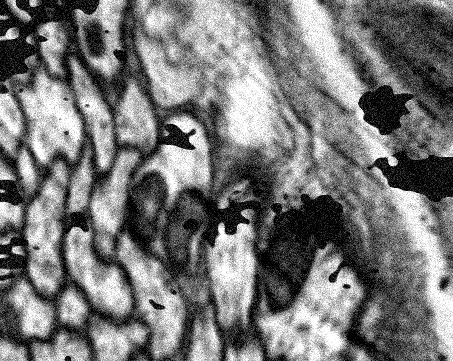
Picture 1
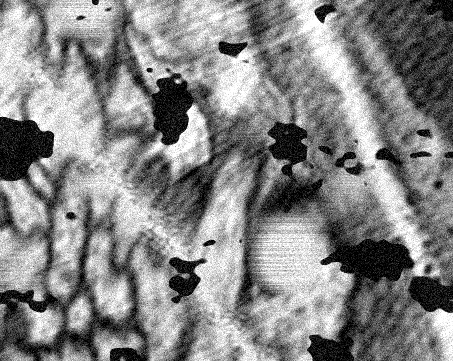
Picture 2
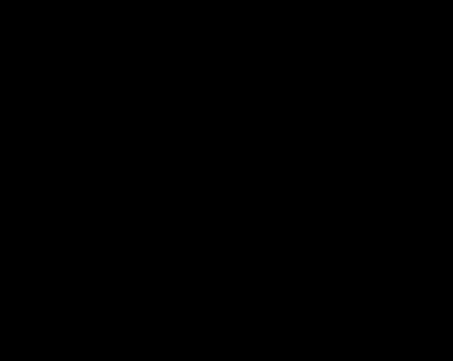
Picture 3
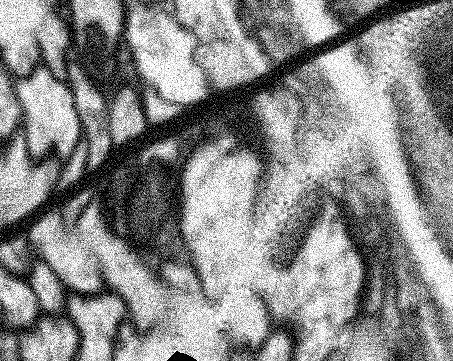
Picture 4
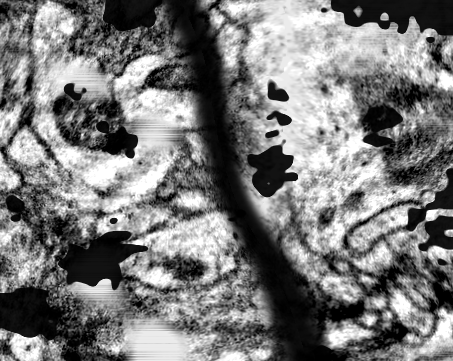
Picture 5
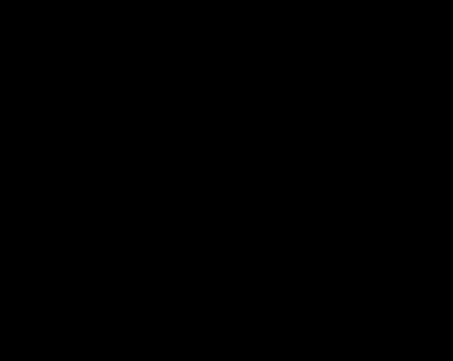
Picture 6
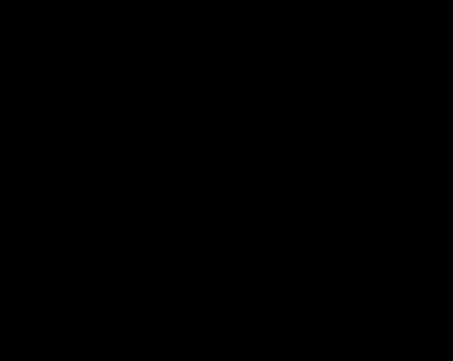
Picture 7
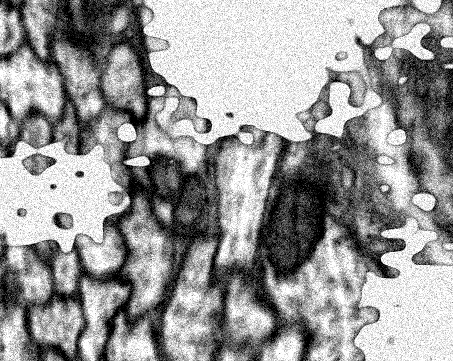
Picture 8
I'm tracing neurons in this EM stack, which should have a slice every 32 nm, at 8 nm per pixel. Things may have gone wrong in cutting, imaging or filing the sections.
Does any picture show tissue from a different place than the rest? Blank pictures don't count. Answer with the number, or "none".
5

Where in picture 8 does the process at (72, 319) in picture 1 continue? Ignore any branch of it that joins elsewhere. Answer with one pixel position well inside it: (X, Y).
(66, 268)

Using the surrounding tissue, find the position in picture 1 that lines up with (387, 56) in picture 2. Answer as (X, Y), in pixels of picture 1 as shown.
(396, 71)

